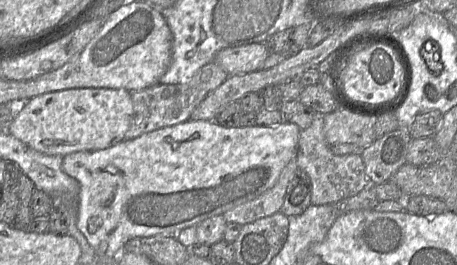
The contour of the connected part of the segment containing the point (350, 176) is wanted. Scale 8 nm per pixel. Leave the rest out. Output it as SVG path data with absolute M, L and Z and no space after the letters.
M315 112L312 124L301 130L295 163L310 178L311 204L334 204L346 198L355 196L370 182L365 172L365 165L360 153L336 155L332 153L330 144L324 136L324 119L322 114Z

